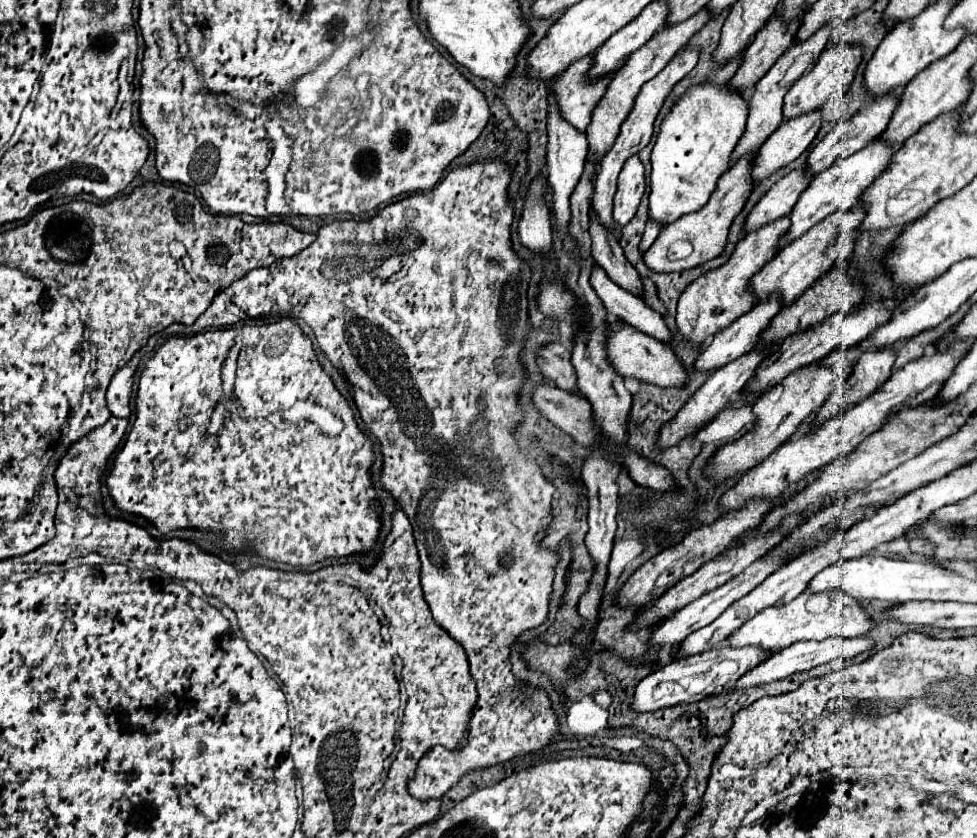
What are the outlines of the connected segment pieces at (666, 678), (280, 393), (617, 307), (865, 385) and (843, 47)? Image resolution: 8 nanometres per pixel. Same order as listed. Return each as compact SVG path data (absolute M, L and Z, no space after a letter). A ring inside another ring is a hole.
M721 647L721 649L711 649L711 651L705 651L699 655L671 661L669 665L647 675L635 687L635 695L633 695L635 699L631 703L631 711L637 711L637 713L657 711L657 709L673 707L677 703L685 703L685 701L693 699L695 695L707 697L707 695L719 693L721 687L725 689L729 683L733 685L747 669L753 669L757 663L761 663L767 657L769 657L769 653L761 651L759 647L741 647L741 649Z
M281 319L277 323L261 326L209 329L208 331L203 331L203 333L197 333L193 337L173 337L173 339L167 339L159 347L159 351L155 353L155 357L149 359L149 363L145 365L145 369L141 373L135 409L137 409L137 421L135 421L135 425L133 425L133 429L131 429L125 445L123 445L123 449L115 457L111 475L107 479L107 487L109 487L109 493L111 493L113 501L117 503L117 507L121 511L127 511L127 513L135 513L135 515L145 517L147 521L155 523L161 533L169 533L169 531L181 529L181 527L203 527L203 529L209 529L209 531L215 531L215 533L221 531L223 533L223 539L225 539L223 547L227 551L233 551L235 553L235 551L243 549L243 543L251 543L259 555L269 557L269 559L275 559L275 561L285 561L289 565L311 565L311 563L317 563L317 561L329 557L327 555L329 551L331 553L337 553L337 555L331 555L331 557L345 557L345 555L351 555L351 553L361 553L361 551L367 551L373 545L373 541L377 539L381 506L377 499L376 490L373 489L371 479L369 479L369 467L373 463L371 441L357 427L353 409L349 407L349 403L345 401L345 397L335 389L331 377L319 365L311 341L301 333L299 325L293 319ZM240 329L241 335L243 335L243 347L245 347L245 343L249 343L249 345L245 349L241 347L241 353L237 357L237 347L233 347L233 343L235 343L238 330ZM233 383L235 383L237 403L231 407L231 417L229 417L229 408L235 401L233 392L229 392L231 391L231 387L233 387ZM227 417L229 417L229 423L225 425L225 429L221 431L221 435L217 439L201 439L205 433L210 438L218 435L223 423L227 421Z
M593 263L591 287L603 301L609 317L619 317L635 329L655 337L657 341L669 341L669 329L663 317L649 309L641 297L633 297L633 293L625 291L623 287L617 287L617 283L613 283L609 275L605 275L603 267L599 267L597 263Z
M885 349L877 353L865 353L857 367L853 367L851 377L845 381L841 389L833 389L821 409L811 417L813 429L821 427L829 419L841 415L843 409L853 407L867 399L873 391L877 391L889 377L895 361L895 351Z
M839 43L831 49L825 49L819 57L819 61L815 63L815 67L805 73L785 95L785 105L783 105L783 117L785 119L795 119L797 115L805 115L809 111L819 109L831 95L835 97L843 97L845 91L849 89L849 85L853 83L857 65L861 63L861 49L849 43Z

